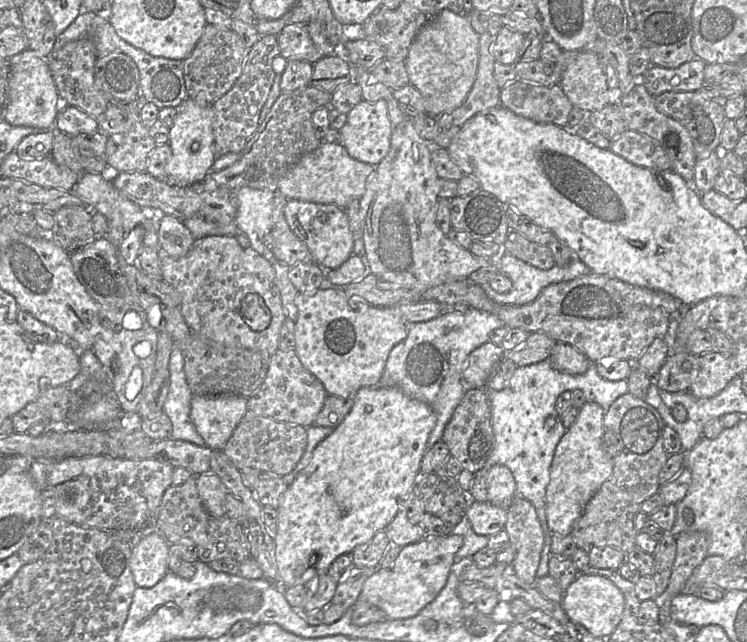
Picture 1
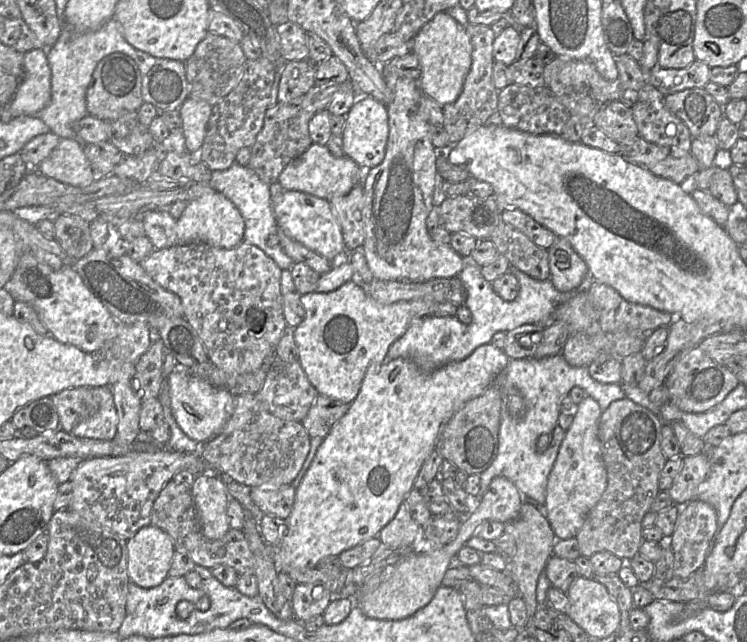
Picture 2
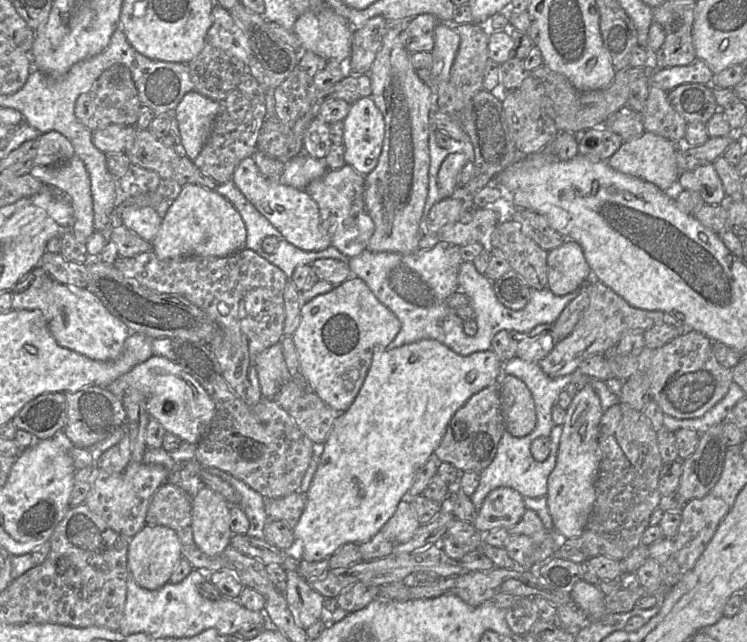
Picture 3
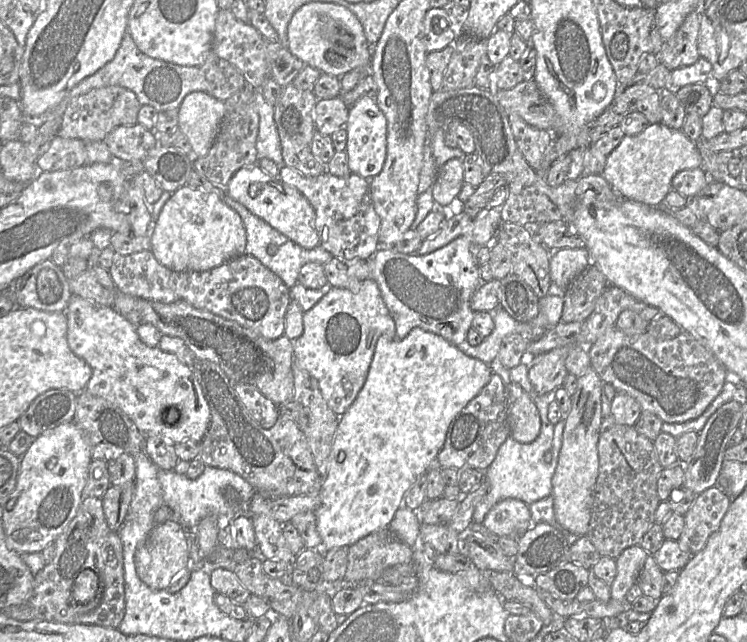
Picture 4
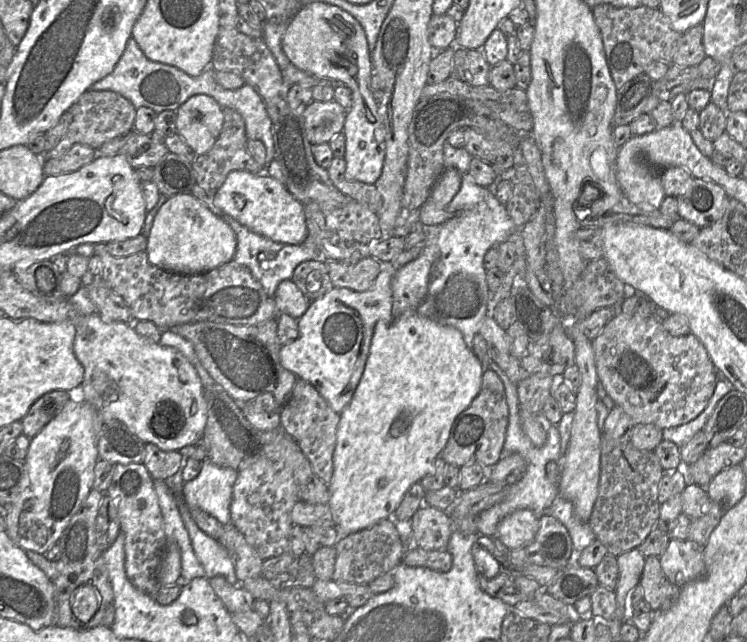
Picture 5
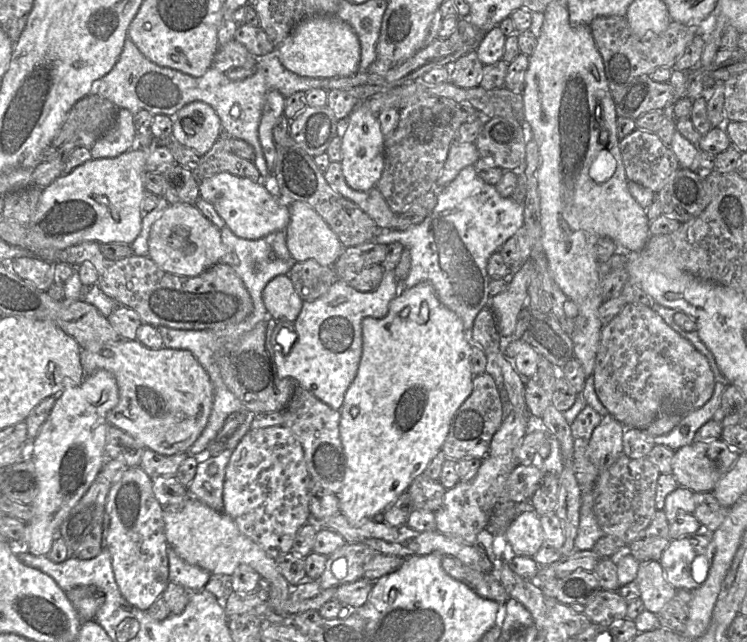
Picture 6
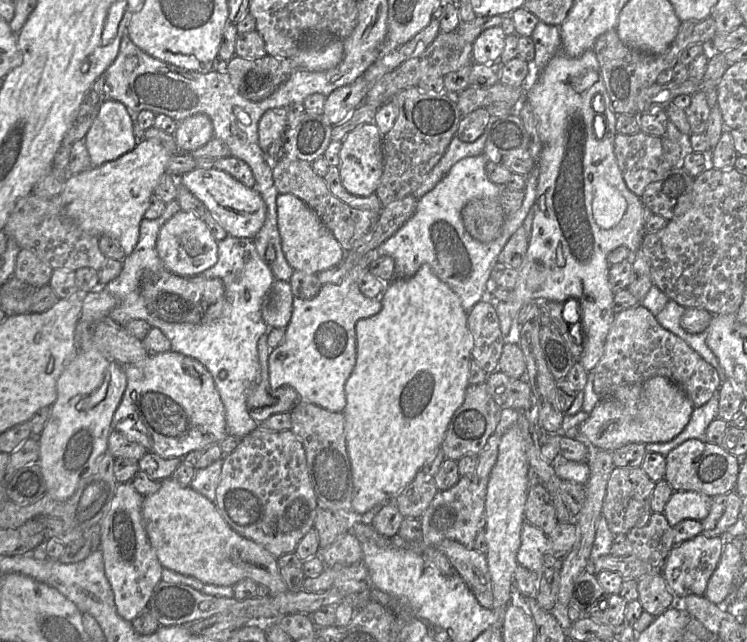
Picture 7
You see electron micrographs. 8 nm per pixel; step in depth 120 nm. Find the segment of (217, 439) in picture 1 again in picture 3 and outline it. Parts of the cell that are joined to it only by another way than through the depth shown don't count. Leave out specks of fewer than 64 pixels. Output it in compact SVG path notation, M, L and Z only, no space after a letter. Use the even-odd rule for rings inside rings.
M152 355L105 388L121 399L127 390L138 390L146 397L150 418L156 419L167 433L191 445L200 442L215 416L215 405L208 393L178 363L164 357Z

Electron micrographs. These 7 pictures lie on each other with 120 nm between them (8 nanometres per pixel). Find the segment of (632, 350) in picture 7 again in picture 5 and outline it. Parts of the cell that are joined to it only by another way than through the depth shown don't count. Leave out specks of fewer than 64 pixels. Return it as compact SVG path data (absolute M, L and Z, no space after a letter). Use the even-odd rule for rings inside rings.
M617 312L611 321L604 327L603 331L592 341L596 372L607 394L613 399L615 405L620 406L633 420L634 424L654 424L661 429L676 427L686 424L695 419L708 405L714 393L718 381L718 373L711 358L703 344L692 333L683 336L672 336L662 326L660 320L655 316L648 318L632 317L622 312Z

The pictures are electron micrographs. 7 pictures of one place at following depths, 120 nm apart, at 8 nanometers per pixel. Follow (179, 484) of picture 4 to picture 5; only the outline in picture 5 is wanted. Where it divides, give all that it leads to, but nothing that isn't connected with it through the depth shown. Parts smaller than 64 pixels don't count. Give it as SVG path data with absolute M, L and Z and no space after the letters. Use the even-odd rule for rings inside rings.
M209 458L203 460L200 474L183 486L182 497L187 508L188 506L195 506L215 517L221 524L231 524L230 504L238 472L233 468L220 467Z

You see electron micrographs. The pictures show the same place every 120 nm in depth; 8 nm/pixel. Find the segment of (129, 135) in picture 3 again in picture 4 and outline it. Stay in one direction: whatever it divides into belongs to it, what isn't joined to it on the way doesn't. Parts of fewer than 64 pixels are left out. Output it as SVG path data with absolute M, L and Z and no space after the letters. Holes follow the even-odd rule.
M138 123L113 129L103 142L111 155L121 160L143 161L149 151L158 145L154 131L149 131Z

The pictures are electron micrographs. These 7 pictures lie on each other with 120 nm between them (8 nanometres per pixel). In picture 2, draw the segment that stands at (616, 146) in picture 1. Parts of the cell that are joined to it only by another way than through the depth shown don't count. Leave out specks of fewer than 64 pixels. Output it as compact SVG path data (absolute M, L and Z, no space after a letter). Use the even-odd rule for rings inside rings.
M640 135L629 142L620 143L619 154L627 161L653 174L680 184L694 178L700 171L699 164L691 152L676 157L669 147L644 140Z

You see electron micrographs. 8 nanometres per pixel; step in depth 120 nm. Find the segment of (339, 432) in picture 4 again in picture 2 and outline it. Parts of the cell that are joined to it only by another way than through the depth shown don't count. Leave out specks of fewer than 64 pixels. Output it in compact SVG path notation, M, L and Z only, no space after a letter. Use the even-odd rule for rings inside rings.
M489 343L481 345L475 349L466 359L448 363L433 372L422 371L413 362L405 358L385 361L382 364L372 363L365 374L358 396L350 404L347 413L336 422L329 434L323 439L310 467L304 475L301 483L296 488L292 511L285 520L286 532L280 544L279 567L294 567L300 569L315 568L323 558L328 556L338 556L343 551L376 537L380 530L395 517L399 506L414 488L414 482L422 465L431 453L436 450L438 438L446 423L455 413L463 408L468 401L482 395L492 385L493 380L498 373L504 372L505 374L509 360L510 359L505 354L504 350L498 349Z

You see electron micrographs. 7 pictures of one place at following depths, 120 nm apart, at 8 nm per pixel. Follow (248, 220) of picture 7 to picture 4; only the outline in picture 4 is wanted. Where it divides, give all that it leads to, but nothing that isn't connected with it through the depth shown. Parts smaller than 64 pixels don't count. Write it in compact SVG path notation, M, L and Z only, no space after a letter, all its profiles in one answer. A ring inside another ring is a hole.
M258 164L244 166L231 177L226 193L251 213L264 220L289 240L306 249L320 244L315 228L315 211L309 201L293 186L280 178L270 177Z

